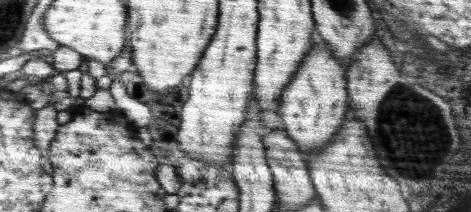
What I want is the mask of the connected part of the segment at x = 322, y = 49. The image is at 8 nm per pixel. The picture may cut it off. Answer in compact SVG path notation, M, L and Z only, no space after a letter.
M316 40L279 101L281 107L278 113L283 121L282 127L301 153L321 150L335 137L345 123L345 113L349 115L349 99L345 65L331 53L327 43Z

